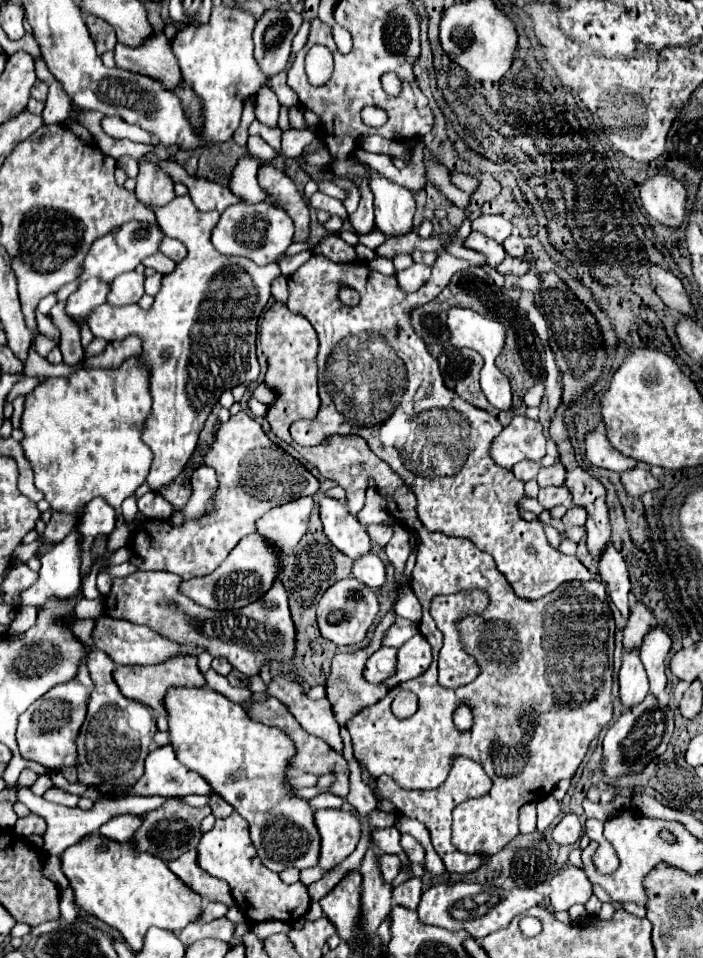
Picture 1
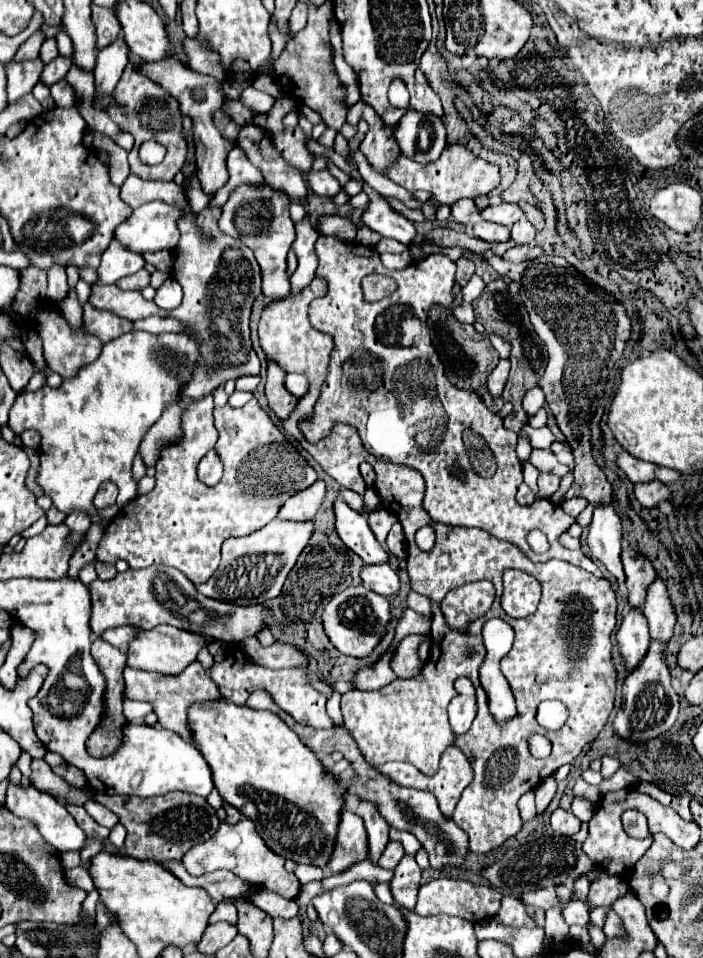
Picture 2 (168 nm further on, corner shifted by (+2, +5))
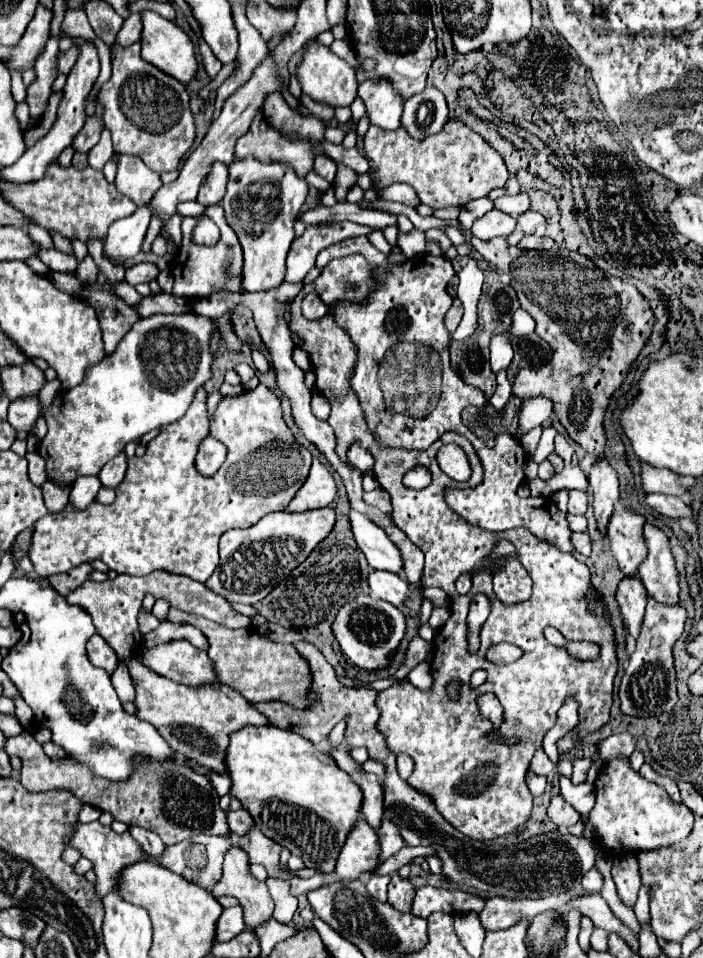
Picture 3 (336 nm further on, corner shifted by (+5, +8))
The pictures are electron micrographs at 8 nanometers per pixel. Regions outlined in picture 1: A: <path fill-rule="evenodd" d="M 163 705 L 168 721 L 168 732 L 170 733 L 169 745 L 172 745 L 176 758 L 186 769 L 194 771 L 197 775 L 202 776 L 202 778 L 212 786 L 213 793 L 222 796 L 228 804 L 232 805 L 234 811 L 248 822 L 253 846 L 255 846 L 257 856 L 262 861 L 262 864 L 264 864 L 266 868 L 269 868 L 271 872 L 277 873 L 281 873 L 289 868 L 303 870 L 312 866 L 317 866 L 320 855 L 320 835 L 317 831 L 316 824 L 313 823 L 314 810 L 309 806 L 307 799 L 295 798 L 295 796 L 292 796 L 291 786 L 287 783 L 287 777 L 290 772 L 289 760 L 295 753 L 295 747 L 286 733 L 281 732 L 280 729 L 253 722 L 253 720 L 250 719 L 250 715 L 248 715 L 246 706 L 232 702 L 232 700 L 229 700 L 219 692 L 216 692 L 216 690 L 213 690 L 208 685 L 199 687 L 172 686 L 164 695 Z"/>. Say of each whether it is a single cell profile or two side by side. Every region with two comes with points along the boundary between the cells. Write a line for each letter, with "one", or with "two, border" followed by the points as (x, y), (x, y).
A: one

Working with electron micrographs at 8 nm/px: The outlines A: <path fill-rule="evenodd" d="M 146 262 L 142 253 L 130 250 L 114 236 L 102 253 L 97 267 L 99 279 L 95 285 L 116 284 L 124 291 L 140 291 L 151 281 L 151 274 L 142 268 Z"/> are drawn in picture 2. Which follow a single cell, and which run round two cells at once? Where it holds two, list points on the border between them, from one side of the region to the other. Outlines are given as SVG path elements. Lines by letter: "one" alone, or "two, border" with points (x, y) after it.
A: two, border (142, 269), (122, 276), (116, 283)

